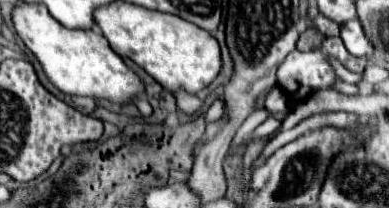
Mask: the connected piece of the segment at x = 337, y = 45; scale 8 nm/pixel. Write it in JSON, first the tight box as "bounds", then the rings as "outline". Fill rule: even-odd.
{"bounds":[278,36,366,100],"outline":[[[328,36],[328,38],[324,38],[324,42],[316,50],[310,50],[310,52],[294,50],[290,56],[286,56],[286,60],[278,68],[278,86],[286,92],[286,96],[290,100],[302,100],[318,90],[332,88],[340,78],[336,76],[336,72],[330,64],[330,58],[336,58],[348,70],[364,70],[364,66],[366,66],[364,58],[356,58],[356,56],[348,54],[340,36]]]}

